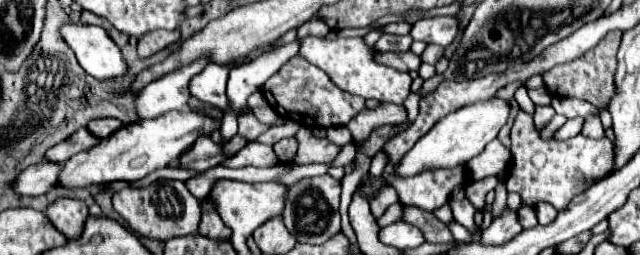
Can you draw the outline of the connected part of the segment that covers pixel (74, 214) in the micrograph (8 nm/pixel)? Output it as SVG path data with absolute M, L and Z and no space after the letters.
M62 197L56 199L52 205L48 205L46 217L60 233L64 233L68 239L74 239L82 231L82 225L88 217L88 207L80 199Z

